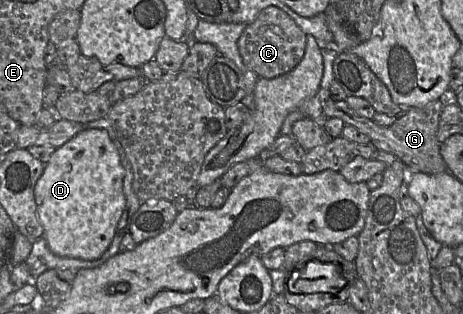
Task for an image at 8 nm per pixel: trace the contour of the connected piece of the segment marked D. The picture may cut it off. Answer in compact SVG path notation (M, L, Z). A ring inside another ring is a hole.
M104 129L83 130L63 146L56 148L34 187L37 217L44 229L43 238L54 254L61 257L96 260L108 250L125 210L123 178L124 168L119 153Z

